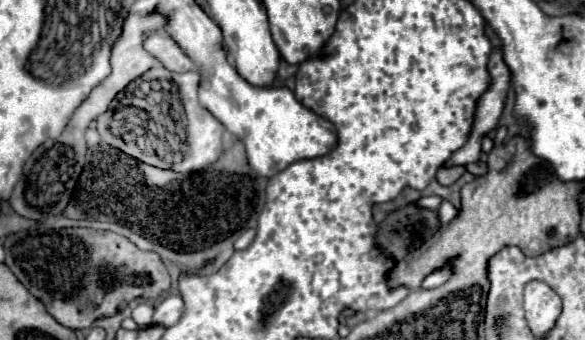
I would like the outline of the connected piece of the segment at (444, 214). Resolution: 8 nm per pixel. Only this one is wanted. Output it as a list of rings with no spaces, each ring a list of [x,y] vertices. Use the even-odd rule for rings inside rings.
[[[443,201],[443,203],[441,203],[441,207],[437,209],[437,217],[439,217],[439,223],[441,223],[441,225],[449,223],[455,215],[457,215],[457,209],[455,209],[449,201]]]

